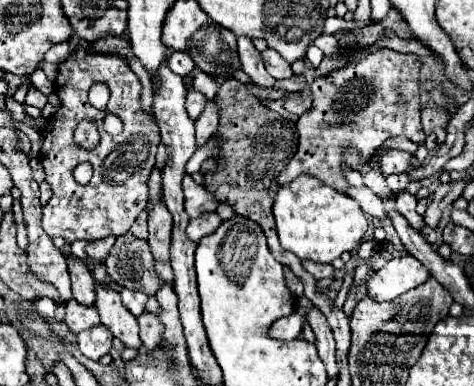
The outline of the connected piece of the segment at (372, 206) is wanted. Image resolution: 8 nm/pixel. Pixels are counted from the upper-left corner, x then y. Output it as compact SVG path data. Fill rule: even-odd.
M349 186L345 194L351 196L353 200L357 200L359 206L361 206L361 210L363 210L365 214L375 216L375 218L379 218L379 220L385 220L385 218L387 218L385 210L383 210L383 202L381 202L381 198L379 198L375 192L371 192L369 188L365 188L365 186L361 186L361 188L353 188L353 186Z

